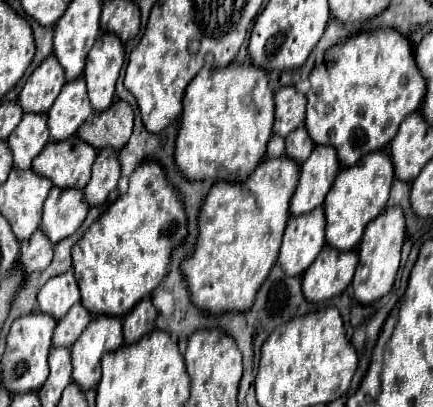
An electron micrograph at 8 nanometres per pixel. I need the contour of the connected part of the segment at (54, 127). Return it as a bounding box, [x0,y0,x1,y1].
[48,76,93,142]

